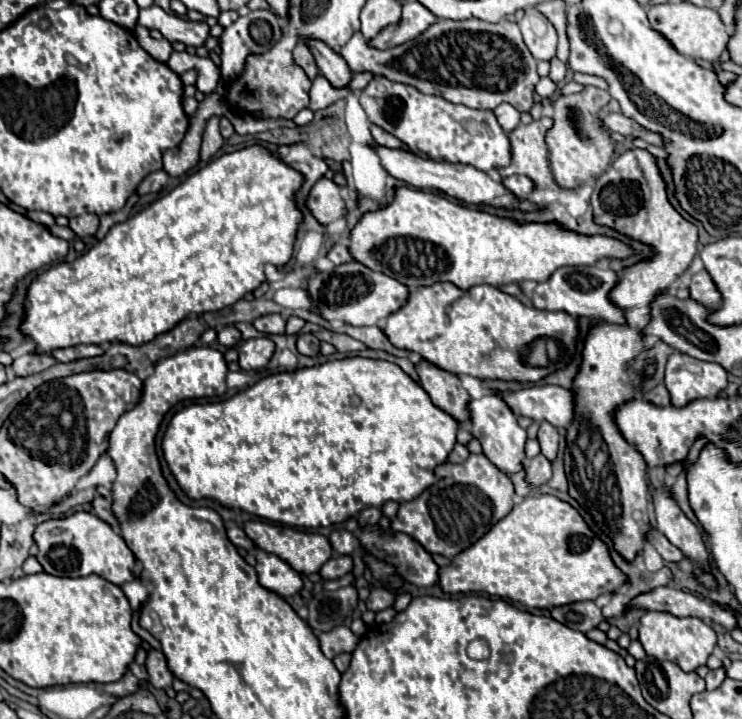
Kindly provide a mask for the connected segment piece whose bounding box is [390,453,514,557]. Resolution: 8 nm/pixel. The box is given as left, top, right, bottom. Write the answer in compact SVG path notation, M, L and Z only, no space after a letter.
M470 455L464 463L444 463L436 469L436 475L440 477L438 483L428 487L420 497L400 503L398 515L390 521L392 533L406 533L414 541L418 541L430 555L444 555L444 557L456 557L470 545L474 545L480 537L484 537L494 523L498 523L502 517L506 517L512 509L512 497L514 497L514 485L508 479L506 473L502 473L496 465L490 465L490 461L484 455Z

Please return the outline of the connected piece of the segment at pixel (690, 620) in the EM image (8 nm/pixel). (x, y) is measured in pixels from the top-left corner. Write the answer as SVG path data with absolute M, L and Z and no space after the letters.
M646 611L640 619L640 643L650 657L674 661L680 665L682 671L694 671L700 665L706 665L708 655L716 645L716 633L710 625L696 617L674 617L672 613L662 611Z

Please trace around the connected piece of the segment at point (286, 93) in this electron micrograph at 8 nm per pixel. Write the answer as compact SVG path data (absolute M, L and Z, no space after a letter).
M284 37L266 53L250 55L244 73L230 85L228 103L246 113L256 113L258 117L284 117L292 119L300 109L308 107L310 81L304 71L300 71L292 61L292 51L284 51Z

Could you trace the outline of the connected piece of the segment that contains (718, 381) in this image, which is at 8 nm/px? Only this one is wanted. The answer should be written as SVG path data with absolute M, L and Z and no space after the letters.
M672 353L666 363L664 383L670 391L672 405L682 407L694 399L716 397L726 387L726 371L718 363Z

